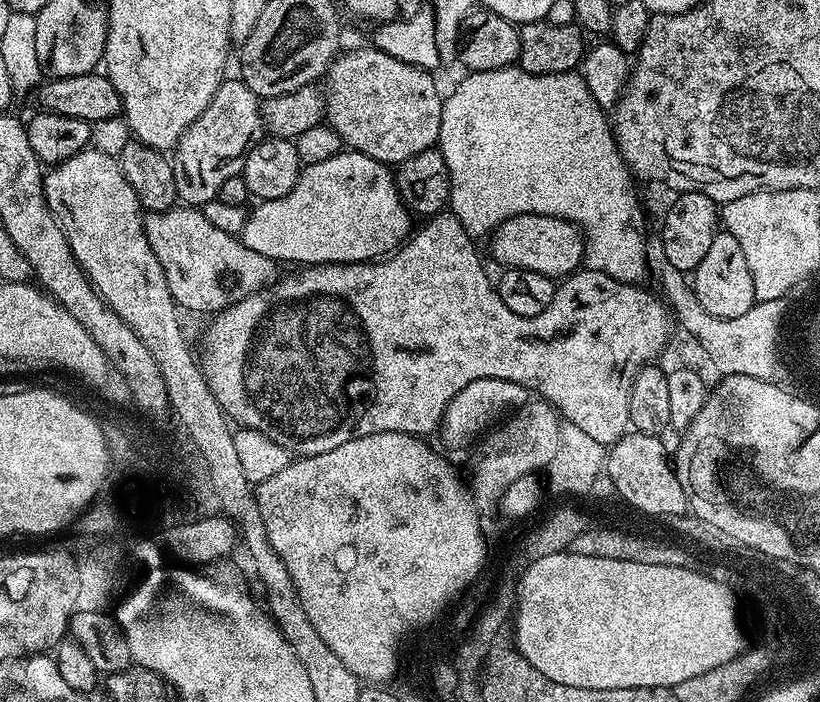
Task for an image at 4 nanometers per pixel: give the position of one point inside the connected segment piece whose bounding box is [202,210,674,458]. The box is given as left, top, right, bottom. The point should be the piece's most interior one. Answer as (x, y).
(339, 351)

